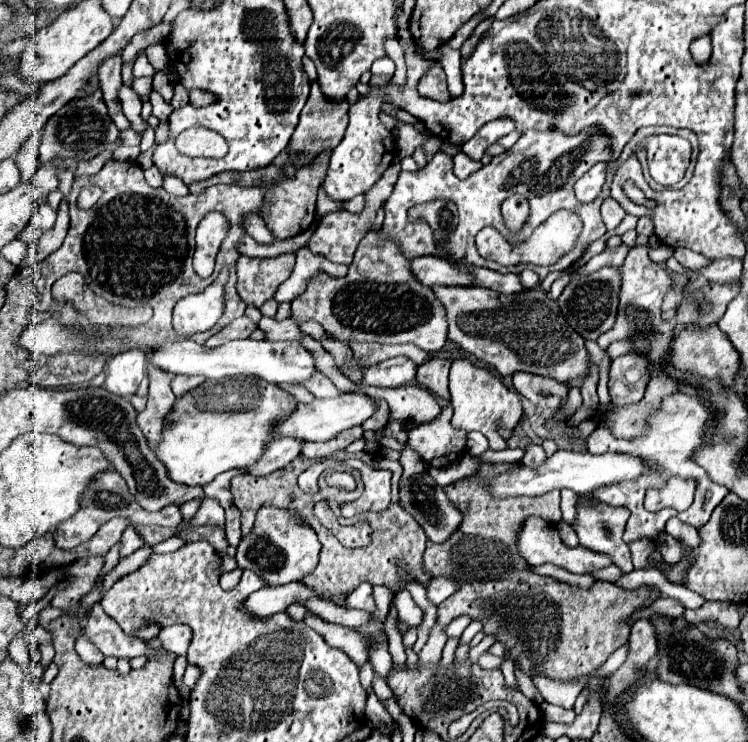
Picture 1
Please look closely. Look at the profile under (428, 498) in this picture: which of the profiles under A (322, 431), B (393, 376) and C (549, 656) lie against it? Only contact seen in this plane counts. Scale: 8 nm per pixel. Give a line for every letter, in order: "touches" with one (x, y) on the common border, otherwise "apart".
A: apart
B: apart
C: touches (460, 514)

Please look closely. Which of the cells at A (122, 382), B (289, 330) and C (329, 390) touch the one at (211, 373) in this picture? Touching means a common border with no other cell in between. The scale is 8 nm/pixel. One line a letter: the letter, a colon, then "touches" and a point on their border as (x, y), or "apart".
A: touches (146, 354)
B: touches (282, 340)
C: touches (310, 379)

